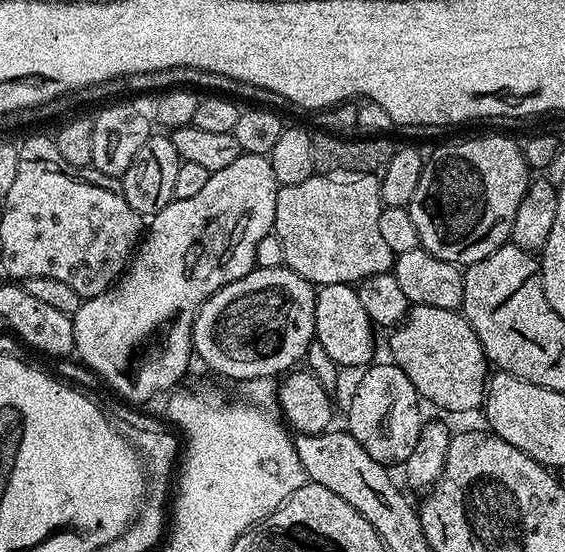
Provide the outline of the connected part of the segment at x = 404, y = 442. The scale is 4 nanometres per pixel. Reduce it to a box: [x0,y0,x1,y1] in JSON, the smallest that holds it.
[345,362,425,466]

